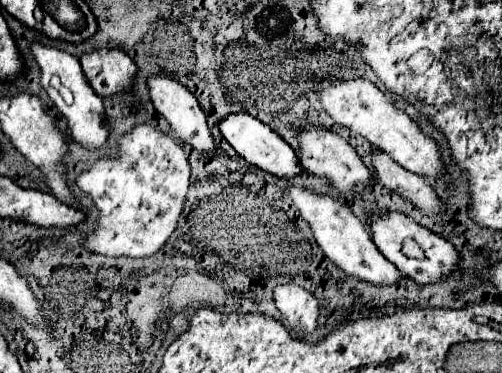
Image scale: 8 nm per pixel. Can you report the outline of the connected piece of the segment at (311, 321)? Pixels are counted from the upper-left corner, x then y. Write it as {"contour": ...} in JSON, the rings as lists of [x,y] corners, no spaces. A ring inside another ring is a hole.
{"contour":[[[279,284],[273,288],[273,300],[297,334],[311,334],[317,328],[317,298],[305,288],[297,284]]]}

